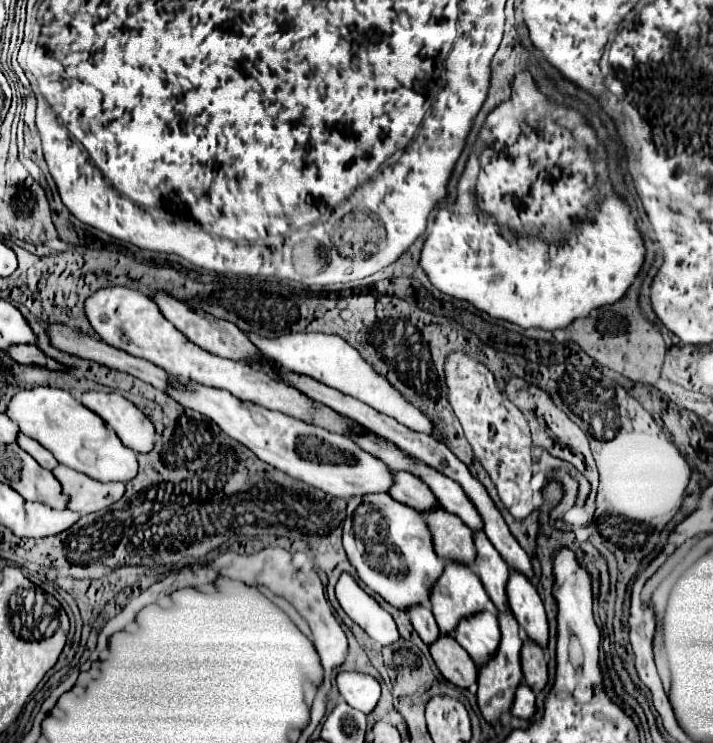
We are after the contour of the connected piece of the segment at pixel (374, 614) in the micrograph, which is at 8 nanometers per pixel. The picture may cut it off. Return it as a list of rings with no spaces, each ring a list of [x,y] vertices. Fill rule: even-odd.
[[[342,572],[336,584],[336,598],[342,610],[378,644],[388,646],[398,640],[398,628],[394,618],[368,592],[364,592],[364,588],[352,574]]]

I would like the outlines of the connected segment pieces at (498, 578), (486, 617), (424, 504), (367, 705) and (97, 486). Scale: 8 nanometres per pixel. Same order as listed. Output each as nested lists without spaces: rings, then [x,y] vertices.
[[[482,530],[474,532],[472,536],[476,544],[474,572],[480,576],[494,606],[500,608],[500,604],[508,604],[506,592],[504,592],[504,584],[508,582],[508,564],[504,564],[504,558],[500,556],[500,552],[496,552],[496,548],[488,540],[488,536],[484,536]]]
[[[490,604],[482,612],[476,612],[476,616],[464,616],[464,620],[458,622],[456,632],[452,636],[474,658],[476,664],[486,662],[500,642],[494,606]]]
[[[392,472],[392,488],[388,490],[388,494],[406,504],[412,506],[416,510],[428,510],[432,506],[436,506],[438,502],[434,500],[430,488],[424,486],[422,480],[418,480],[416,476],[408,474],[408,472]]]
[[[340,672],[336,676],[340,696],[356,710],[370,712],[380,698],[380,684],[364,672]]]
[[[58,466],[52,470],[52,474],[60,480],[64,492],[70,496],[70,510],[76,510],[80,514],[84,512],[100,512],[116,504],[124,492],[126,486],[122,482],[98,482],[88,478],[86,474],[80,474],[78,470],[72,470],[68,466]]]

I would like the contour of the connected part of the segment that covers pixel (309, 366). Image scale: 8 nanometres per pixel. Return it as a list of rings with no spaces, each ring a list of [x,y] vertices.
[[[244,332],[252,344],[262,350],[268,358],[276,360],[280,366],[284,366],[286,370],[292,370],[296,374],[304,374],[310,376],[322,384],[328,384],[330,388],[336,388],[348,396],[358,398],[360,402],[376,408],[378,412],[398,420],[400,424],[404,424],[406,428],[414,430],[414,432],[422,432],[430,438],[438,438],[444,440],[446,436],[438,432],[434,420],[424,414],[418,406],[414,406],[400,390],[396,390],[388,378],[380,372],[376,372],[372,368],[370,362],[366,362],[360,352],[348,344],[342,336],[334,336],[334,334],[324,334],[324,332],[290,332],[284,336],[258,336],[256,332]]]

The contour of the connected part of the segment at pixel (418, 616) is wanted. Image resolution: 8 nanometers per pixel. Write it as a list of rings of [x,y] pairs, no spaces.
[[[412,604],[406,610],[406,614],[410,616],[410,622],[412,622],[414,630],[418,632],[418,636],[426,644],[430,644],[432,640],[436,640],[436,636],[440,634],[440,630],[438,630],[438,624],[436,624],[436,620],[434,620],[434,616],[432,616],[430,610],[426,610],[422,604]]]

